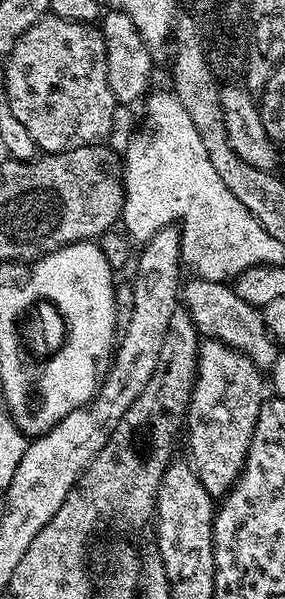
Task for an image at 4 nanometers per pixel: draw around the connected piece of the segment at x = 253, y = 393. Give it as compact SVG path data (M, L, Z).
M211 337L201 342L185 426L190 461L203 488L214 499L223 498L239 482L264 400L262 377L261 369L239 350Z

